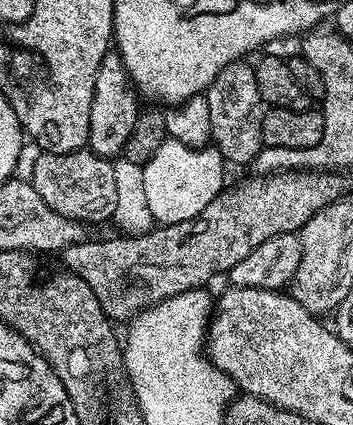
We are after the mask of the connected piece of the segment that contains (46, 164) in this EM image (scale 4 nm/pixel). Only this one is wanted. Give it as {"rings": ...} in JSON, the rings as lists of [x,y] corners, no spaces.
{"rings":[[[89,149],[51,155],[42,153],[36,161],[32,180],[36,193],[44,197],[44,205],[77,223],[93,225],[113,220],[116,209],[116,173],[111,160]]]}

